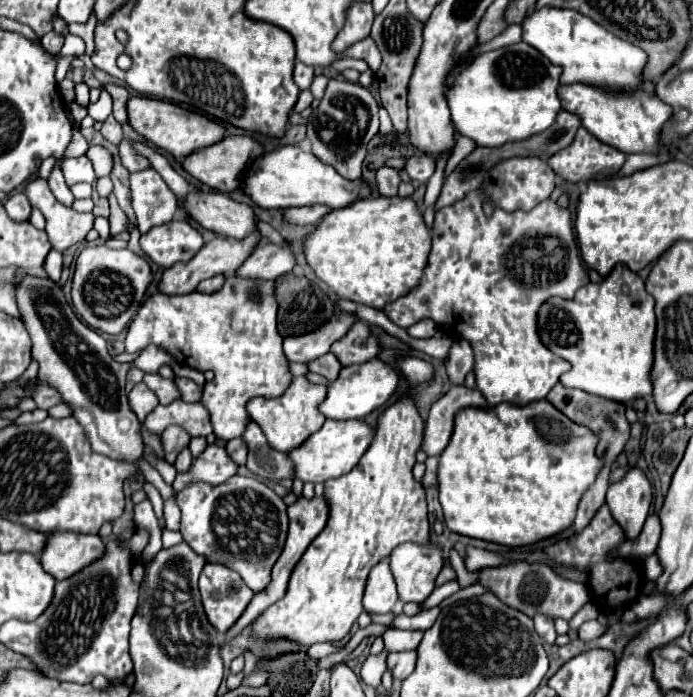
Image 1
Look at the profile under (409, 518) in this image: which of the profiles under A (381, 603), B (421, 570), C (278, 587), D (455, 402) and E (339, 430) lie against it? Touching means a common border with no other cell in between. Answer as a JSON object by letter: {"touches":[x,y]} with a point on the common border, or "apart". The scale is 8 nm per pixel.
{"A":{"touches":[366,581]},"B":{"touches":[408,542]},"C":{"touches":[299,559]},"D":{"touches":[422,435]},"E":{"touches":[356,463]}}

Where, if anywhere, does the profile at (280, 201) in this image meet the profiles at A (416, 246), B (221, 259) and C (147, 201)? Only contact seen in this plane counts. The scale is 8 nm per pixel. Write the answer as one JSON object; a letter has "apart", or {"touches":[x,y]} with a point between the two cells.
{"A":{"touches":[350,203]},"B":"apart","C":"apart"}

